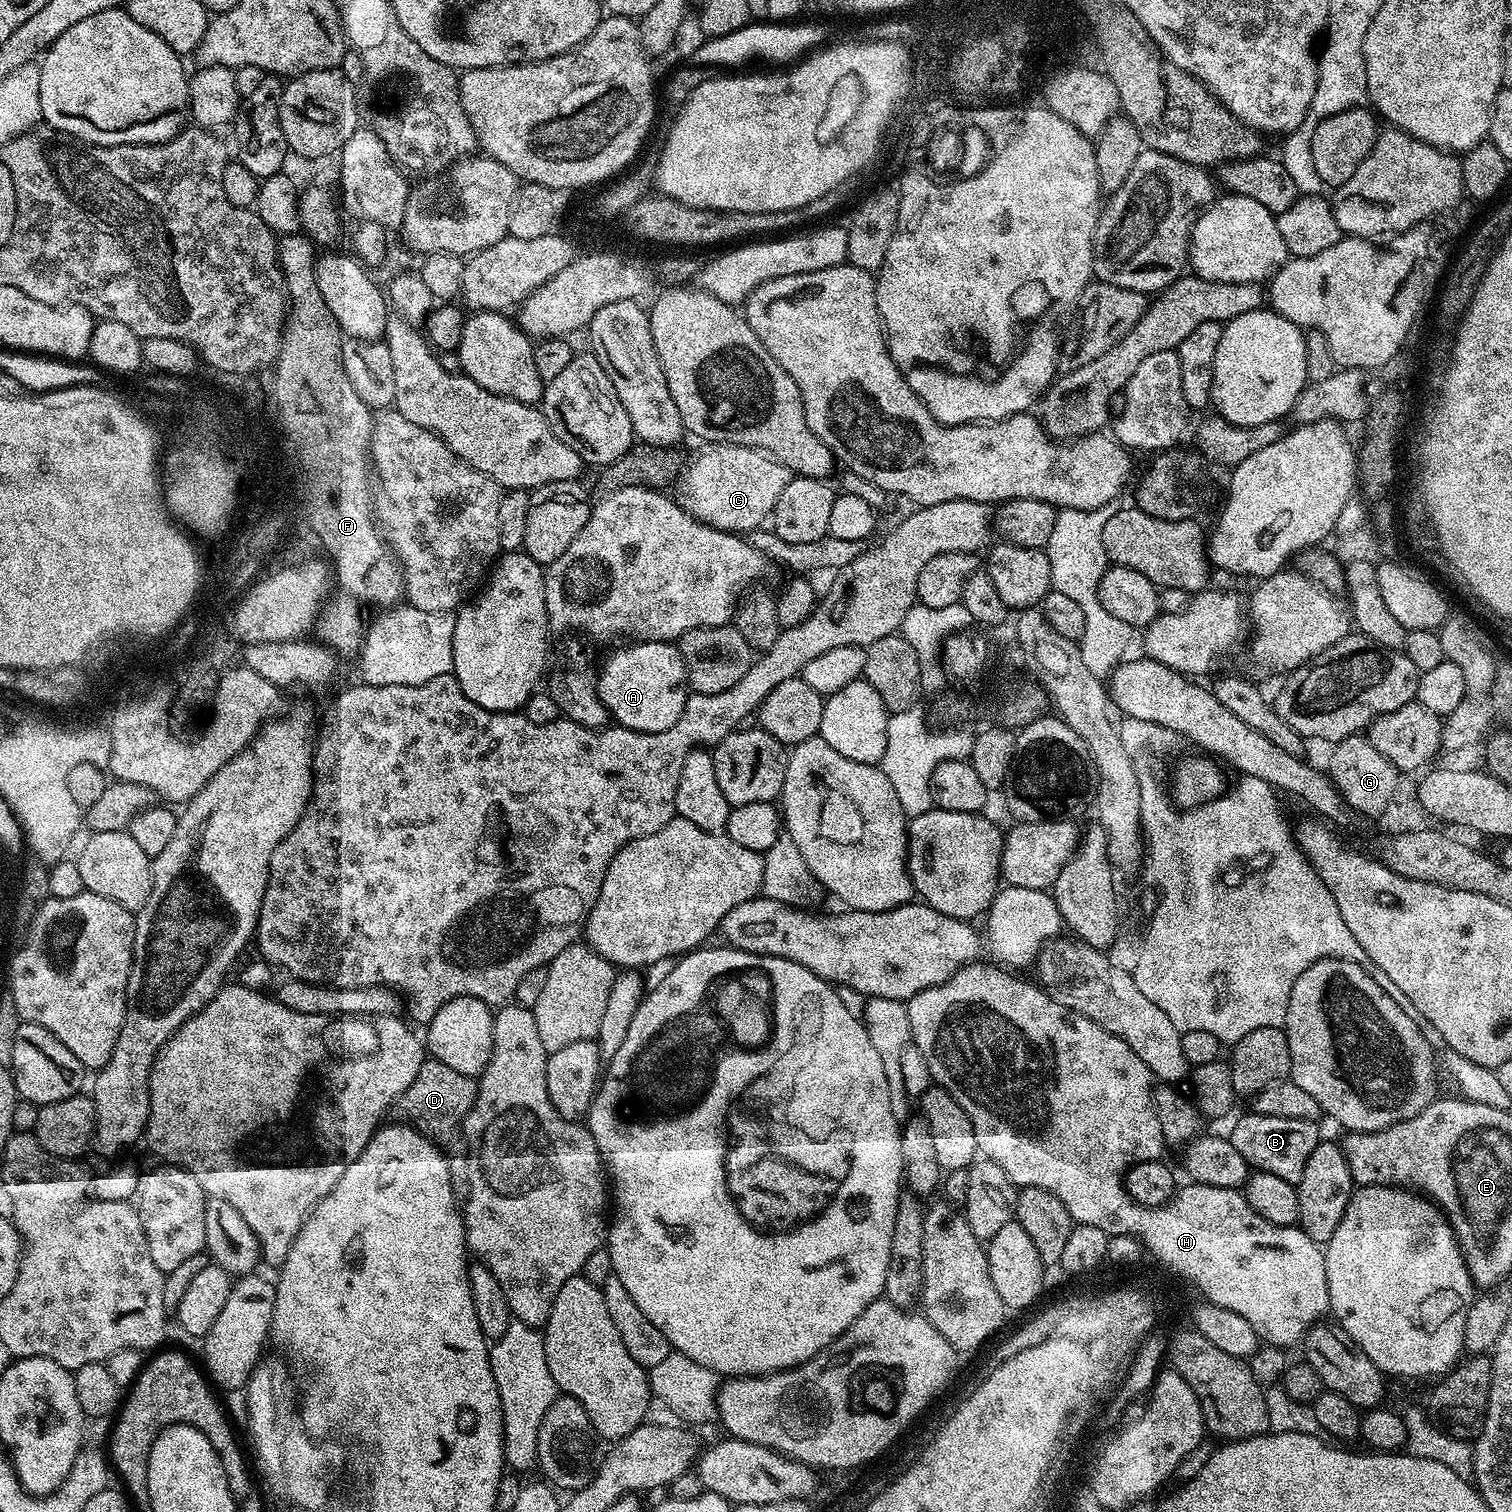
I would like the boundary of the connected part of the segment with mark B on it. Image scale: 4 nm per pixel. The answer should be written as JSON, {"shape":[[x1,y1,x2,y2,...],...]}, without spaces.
{"shape":[[1249,1111,1230,1131,1230,1139,1234,1150,1246,1158,1246,1162,1257,1172,1278,1174,1278,1178,1286,1178,1286,1182,1297,1185,1306,1169,1306,1162,1313,1154,1314,1148,1322,1141,1320,1124,1315,1120,1299,1120,1298,1118,1270,1118,1254,1111]]}

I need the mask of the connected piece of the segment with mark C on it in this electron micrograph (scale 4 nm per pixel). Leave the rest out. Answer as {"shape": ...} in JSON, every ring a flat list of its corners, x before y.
{"shape":[[709,443,704,449,705,452,700,452,692,461,688,464,688,469,684,472,684,477,682,475,675,481,674,489,674,499,677,504,680,505,684,511,689,512,695,520,699,520,702,524,709,524,710,527,716,528,719,532,730,532,733,534,747,534,750,532,755,532,761,527,760,524,769,519,774,510,774,506,778,502,778,497,782,494,782,490,786,490,786,482,790,482,793,477,793,473,782,462,775,459,775,457,768,454,766,451,760,451,758,448,748,448,746,445,736,445,736,444,721,444,721,443]]}

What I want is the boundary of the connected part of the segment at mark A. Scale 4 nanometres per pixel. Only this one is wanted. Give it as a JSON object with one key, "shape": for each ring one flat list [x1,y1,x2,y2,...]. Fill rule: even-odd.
{"shape":[[645,640,629,645,629,648,620,648,605,658,604,665,600,668,600,676,595,677,596,694,609,717,621,728,629,728,635,732,670,730,670,726,678,722,678,714,682,714,690,695,688,671,684,668,680,649,675,643,663,640]]}

